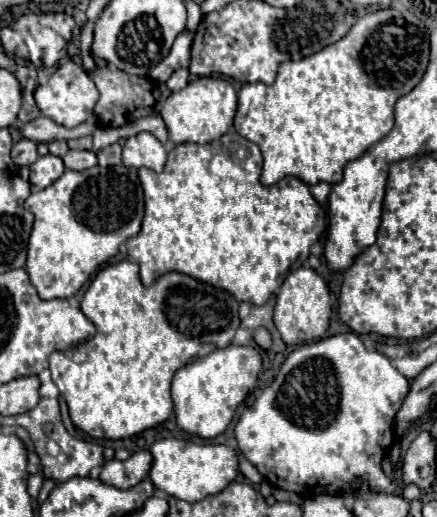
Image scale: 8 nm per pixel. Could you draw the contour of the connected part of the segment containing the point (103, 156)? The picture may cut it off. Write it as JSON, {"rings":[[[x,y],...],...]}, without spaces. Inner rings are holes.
{"rings":[[[112,144],[112,146],[104,148],[104,150],[98,150],[96,156],[98,156],[98,164],[102,168],[122,164],[122,146],[120,144]]]}

